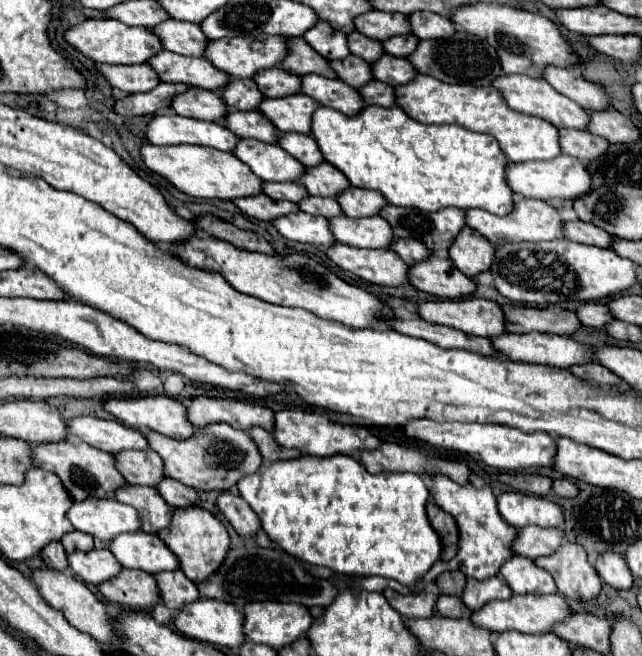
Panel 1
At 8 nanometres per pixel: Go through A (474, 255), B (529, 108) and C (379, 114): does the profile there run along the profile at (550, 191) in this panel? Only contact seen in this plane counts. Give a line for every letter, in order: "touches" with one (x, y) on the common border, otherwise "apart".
A: apart
B: apart
C: touches (507, 180)

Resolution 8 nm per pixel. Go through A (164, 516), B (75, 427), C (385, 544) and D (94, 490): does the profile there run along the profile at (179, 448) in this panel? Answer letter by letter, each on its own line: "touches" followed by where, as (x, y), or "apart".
A: apart
B: touches (146, 439)
C: touches (246, 475)
D: apart

